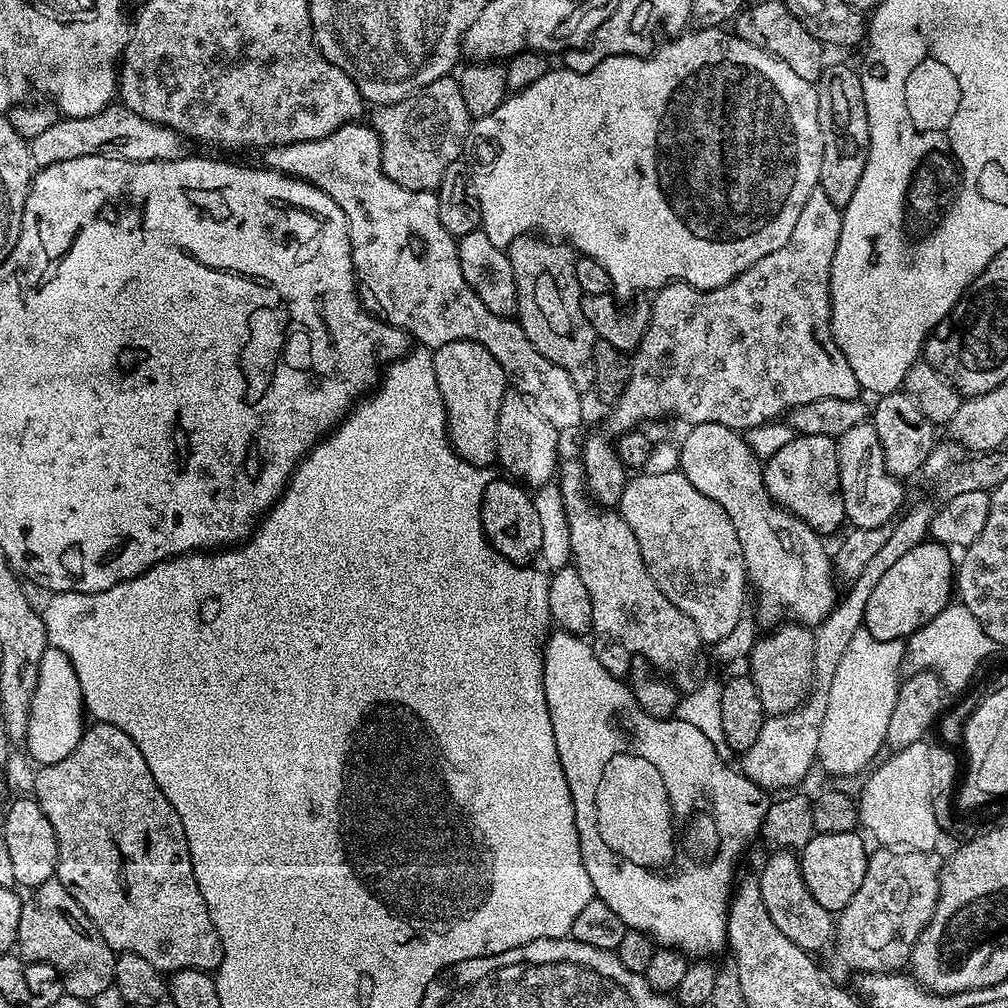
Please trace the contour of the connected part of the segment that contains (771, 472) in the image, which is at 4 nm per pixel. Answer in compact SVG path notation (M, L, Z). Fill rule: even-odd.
M796 434L776 454L767 457L763 465L764 481L768 487L768 493L781 508L802 518L806 526L810 526L818 533L841 531L840 523L843 525L846 517L840 493L836 440L833 437L822 434L810 434L809 436Z

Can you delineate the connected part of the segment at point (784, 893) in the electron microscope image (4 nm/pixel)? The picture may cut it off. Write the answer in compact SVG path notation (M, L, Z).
M776 850L771 853L772 861L758 872L762 902L766 902L766 910L778 923L782 934L790 938L798 947L809 954L816 954L819 948L829 947L834 936L834 916L827 912L810 894L806 882L800 876L800 861L791 851Z

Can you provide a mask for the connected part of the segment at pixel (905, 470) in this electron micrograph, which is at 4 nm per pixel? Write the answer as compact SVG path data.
M907 391L887 392L875 402L876 408L874 404L870 412L870 423L878 434L878 442L882 442L884 464L889 474L897 478L905 478L904 476L914 475L916 471L919 473L937 443L937 429L930 422L930 418L926 418L926 414L918 406L915 398L909 396Z

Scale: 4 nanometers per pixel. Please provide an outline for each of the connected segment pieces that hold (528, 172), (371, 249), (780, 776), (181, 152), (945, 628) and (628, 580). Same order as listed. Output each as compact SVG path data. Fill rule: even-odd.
M723 27L688 30L664 43L661 43L650 56L611 56L598 62L598 66L594 66L594 70L590 70L586 74L567 70L559 70L560 72L549 70L546 74L542 74L542 78L538 78L538 82L534 82L534 86L526 86L526 90L509 95L508 99L502 102L502 106L498 106L498 110L494 110L494 114L478 116L471 121L470 167L472 169L472 185L476 187L476 197L480 203L480 228L486 234L486 238L490 238L490 242L494 242L494 246L507 250L519 236L529 234L539 234L544 238L559 238L563 243L575 249L580 256L588 256L591 260L602 265L606 274L610 274L612 287L617 293L632 292L635 288L659 290L664 285L673 282L689 284L692 288L721 288L726 286L735 276L742 274L750 266L754 266L754 262L758 262L758 258L766 258L766 254L774 254L774 250L786 246L790 234L794 234L798 214L802 214L802 206L806 206L806 198L810 198L810 194L820 183L824 139L822 138L822 130L818 126L818 94L815 83L806 78L801 78L799 74L794 74L794 70L790 70L790 66L786 66L786 62L774 58L758 46L750 46L750 42L737 36L735 31L725 30Z
M353 122L334 130L334 134L326 134L326 138L321 140L269 148L263 156L263 163L275 172L305 180L338 202L342 214L346 214L356 279L363 291L368 291L376 299L377 306L381 308L379 311L387 323L407 332L415 343L416 340L420 343L417 345L428 350L435 350L458 339L482 343L502 366L507 383L534 406L538 406L538 414L542 414L542 418L546 418L546 422L550 422L550 426L554 426L557 432L567 434L571 428L583 422L585 397L574 386L570 374L566 374L562 366L554 366L550 358L538 354L538 350L534 350L534 342L526 338L522 326L515 319L490 314L482 298L478 298L478 294L470 290L466 278L462 278L458 240L448 233L438 218L436 192L406 190L406 186L398 186L398 182L390 182L390 178L386 178L382 170L380 139L371 126L364 122Z
M920 504L917 508L906 512L891 525L886 542L882 542L882 547L874 553L873 560L862 569L862 574L858 574L858 578L847 585L848 593L845 596L843 593L837 599L836 607L832 609L832 613L821 624L815 625L812 634L814 638L814 666L810 669L810 695L808 699L803 701L794 712L787 712L781 716L768 716L758 738L754 738L754 746L750 746L750 750L742 753L744 776L750 778L760 788L765 790L773 790L772 788L795 789L792 787L802 783L807 778L812 764L814 768L817 763L818 734L822 722L826 718L826 706L830 702L830 682L834 682L838 662L844 660L846 650L850 646L850 638L854 638L854 634L858 634L858 630L864 627L866 602L870 602L870 594L874 594L874 586L878 586L882 574L886 574L886 570L890 570L890 566L894 566L894 562L898 562L898 558L902 558L902 554L907 554L909 550L914 550L914 546L925 543L926 537L929 535L928 527L934 513L933 506Z
M113 102L98 114L89 118L58 118L42 134L29 143L32 161L37 167L53 165L54 162L70 161L72 158L88 156L109 156L130 162L151 160L187 160L190 155L190 141L181 132L170 130L161 124L143 120L126 105Z
M959 602L949 603L926 626L922 626L906 640L906 660L916 670L927 670L936 673L941 684L949 693L960 694L972 680L972 675L980 668L980 663L991 654L994 641L982 630L978 618L966 610Z
M579 459L567 460L559 465L558 483L566 502L566 518L570 526L571 563L578 570L582 582L586 582L586 590L590 590L590 606L594 606L590 643L598 662L602 662L610 674L624 678L629 675L634 661L643 658L659 675L671 680L681 693L696 691L709 675L708 664L704 661L706 645L700 639L698 626L694 626L694 622L690 622L690 618L686 618L686 614L682 614L682 610L678 610L678 606L658 590L654 578L650 578L650 570L646 570L642 550L638 550L638 538L634 538L634 530L626 526L619 511L597 506L590 499L584 482L583 463Z

